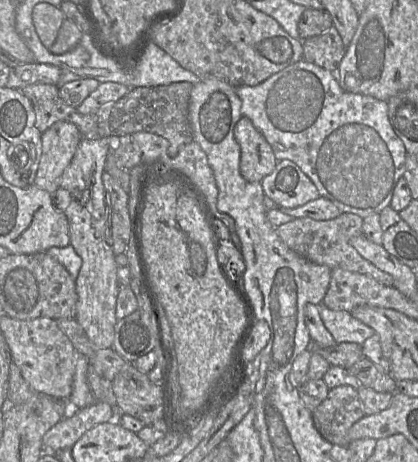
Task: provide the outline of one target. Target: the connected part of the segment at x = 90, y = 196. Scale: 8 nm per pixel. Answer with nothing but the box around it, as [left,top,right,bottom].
[52,139,119,349]

